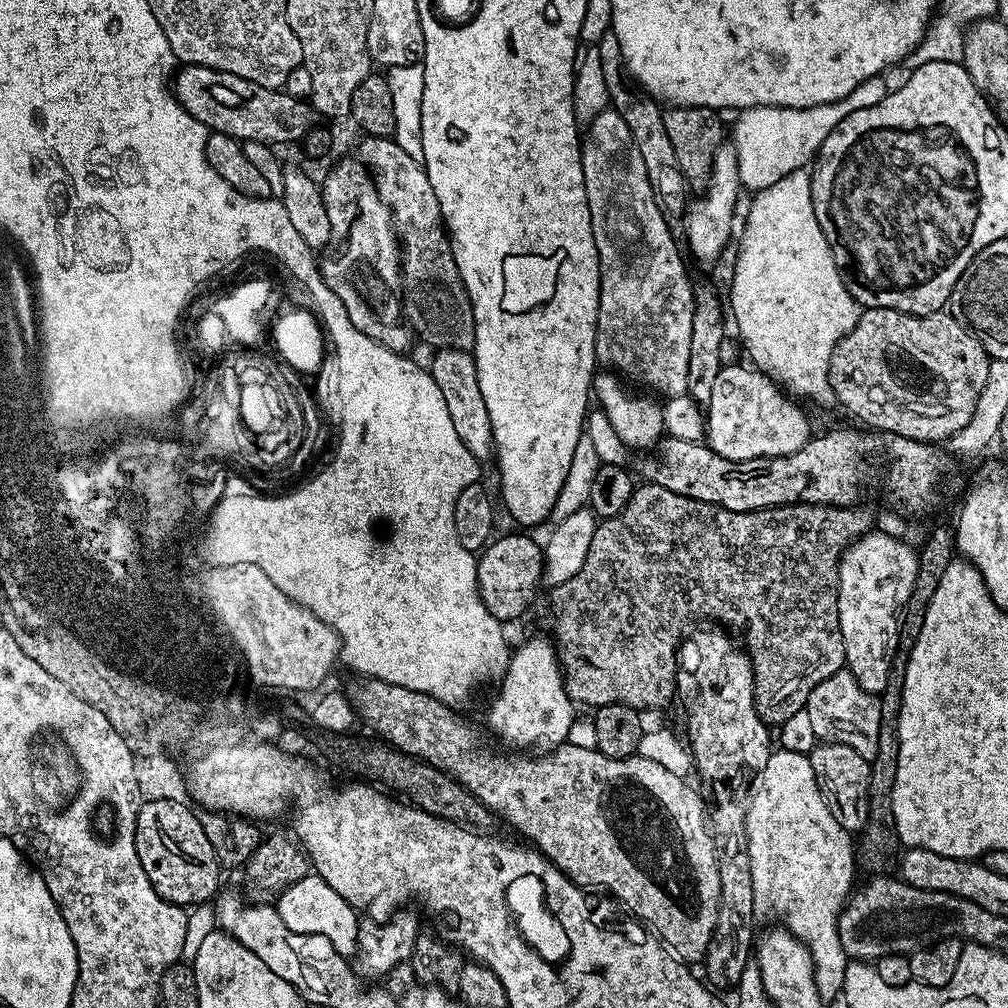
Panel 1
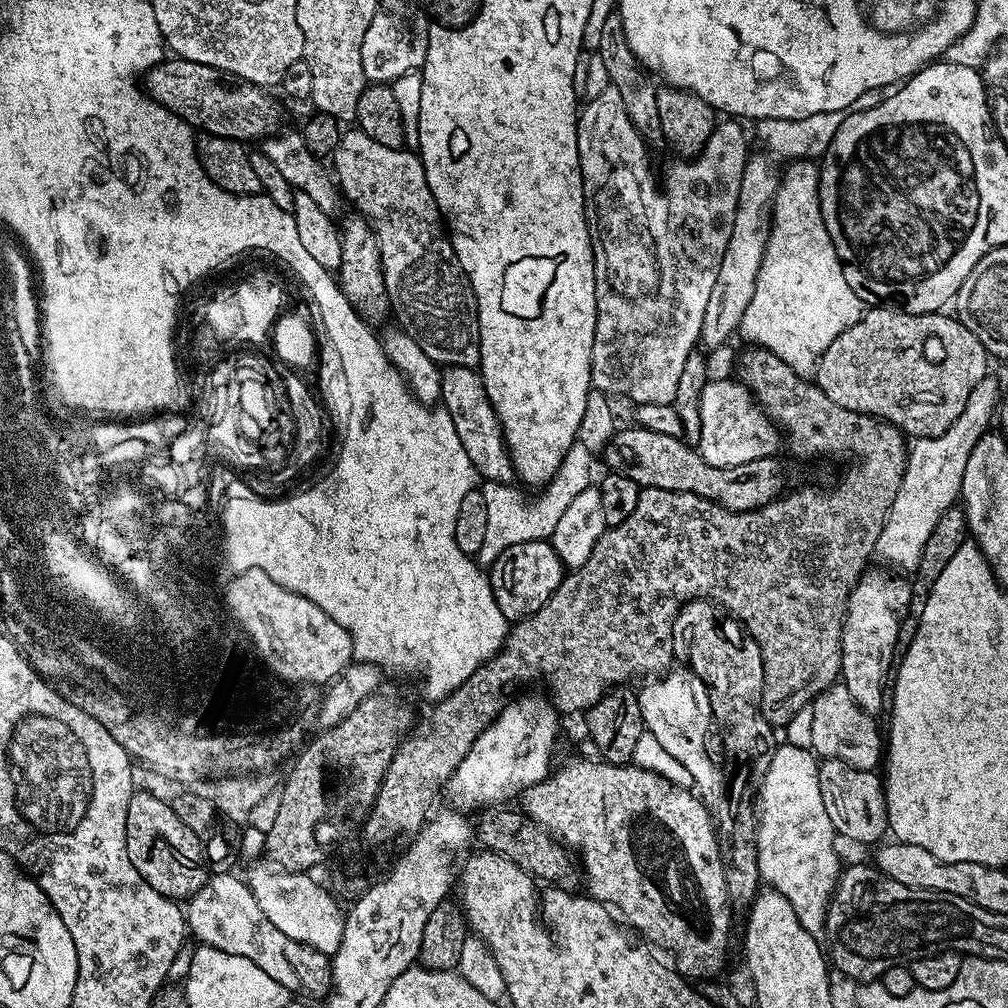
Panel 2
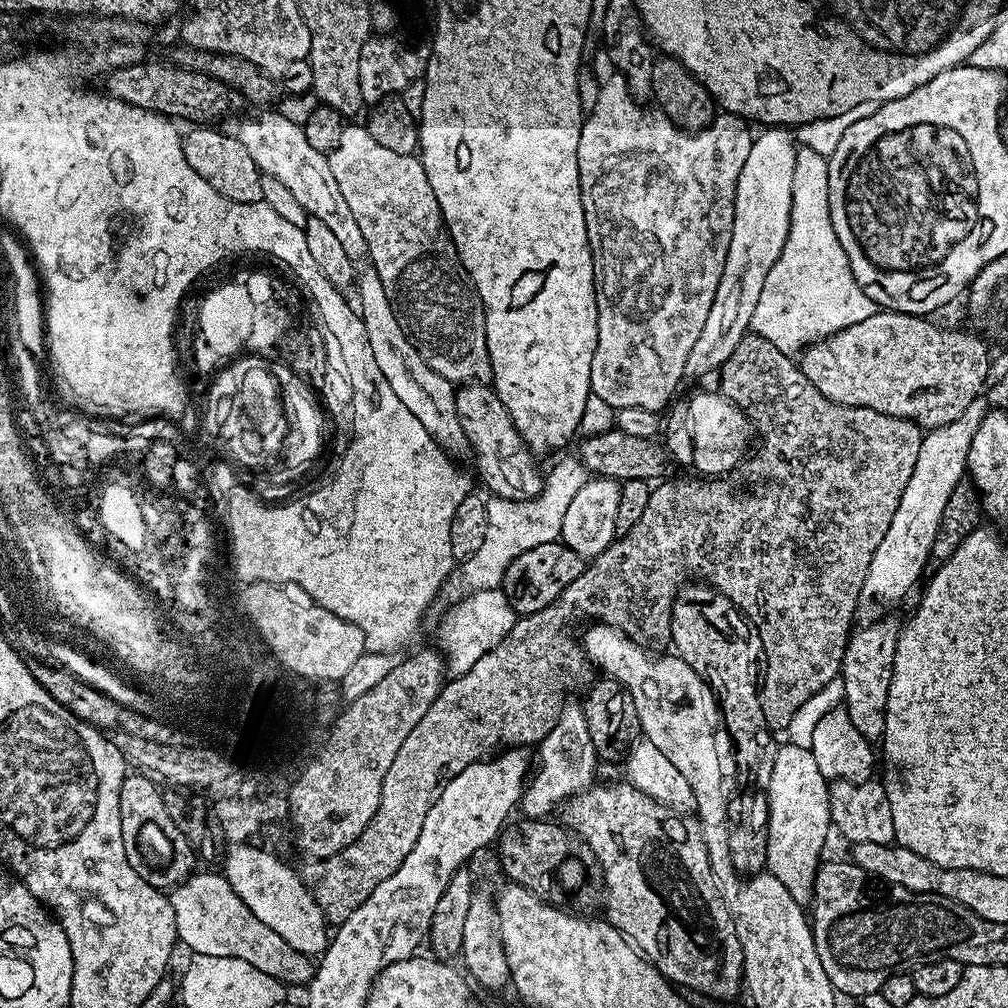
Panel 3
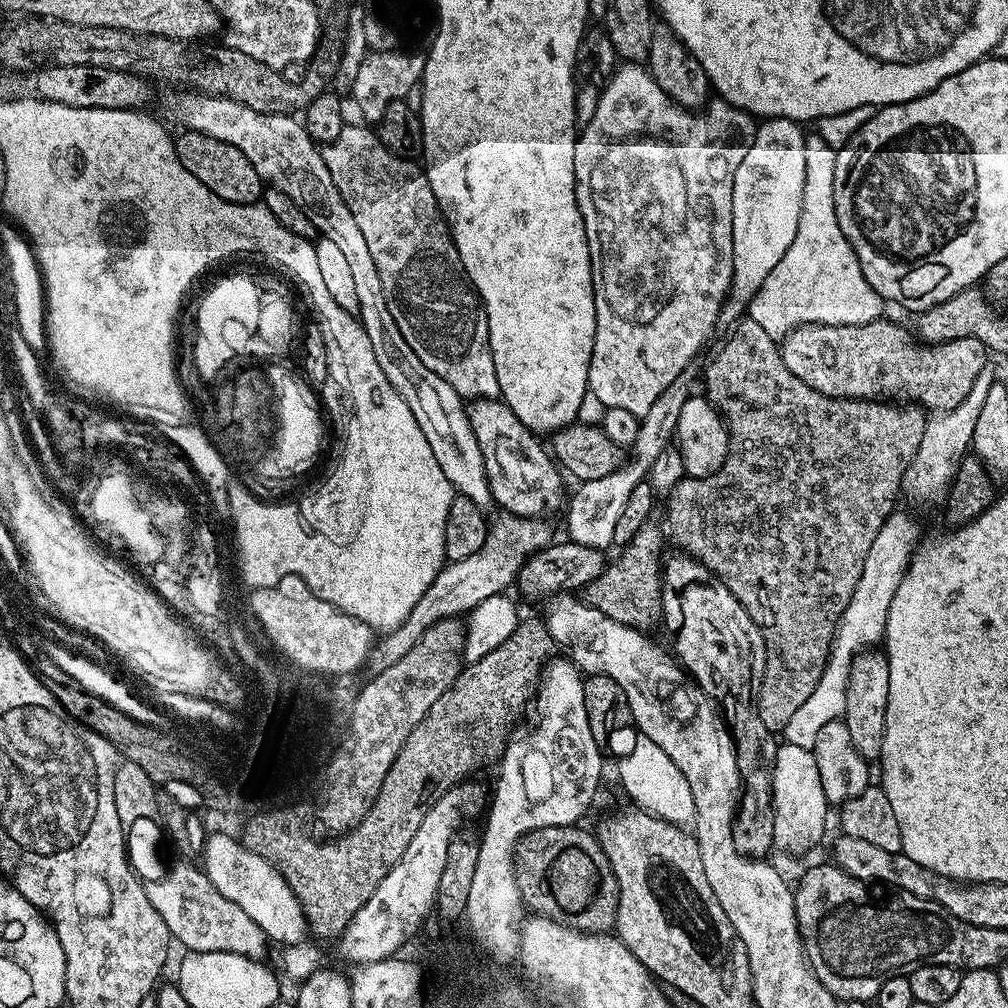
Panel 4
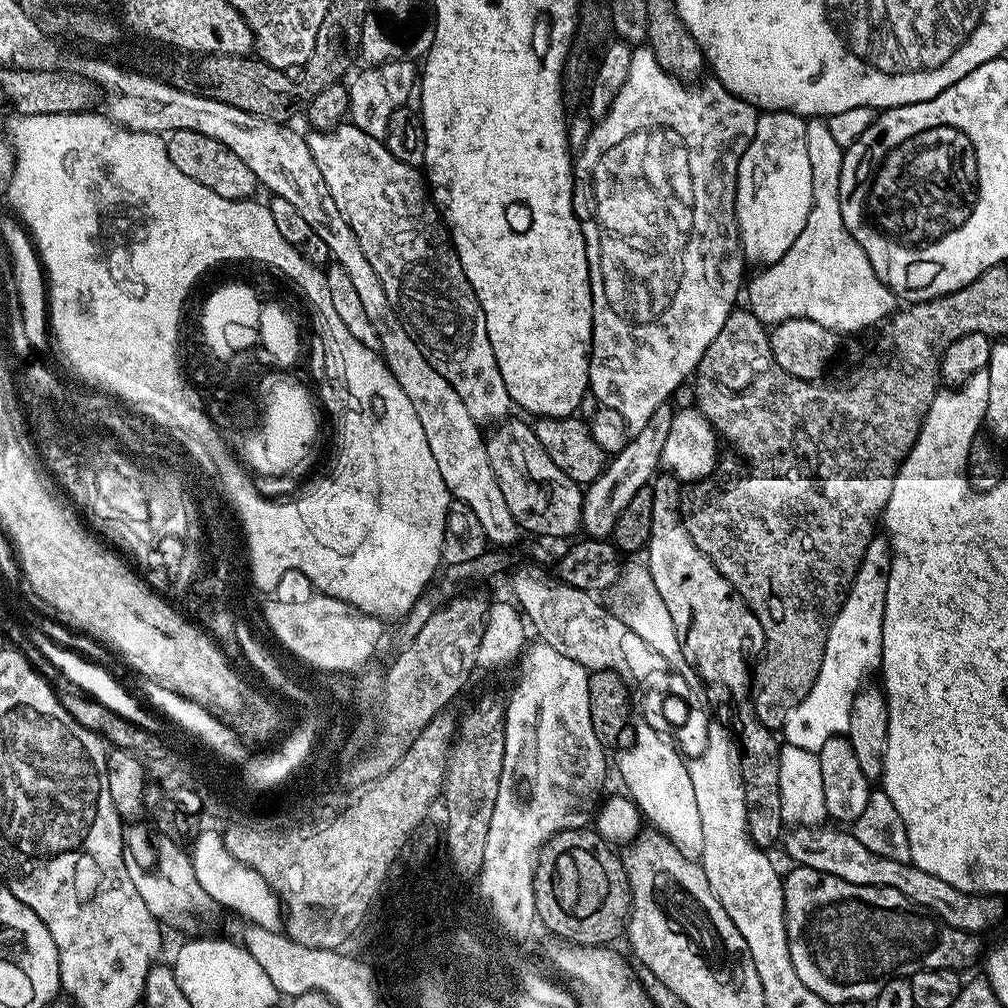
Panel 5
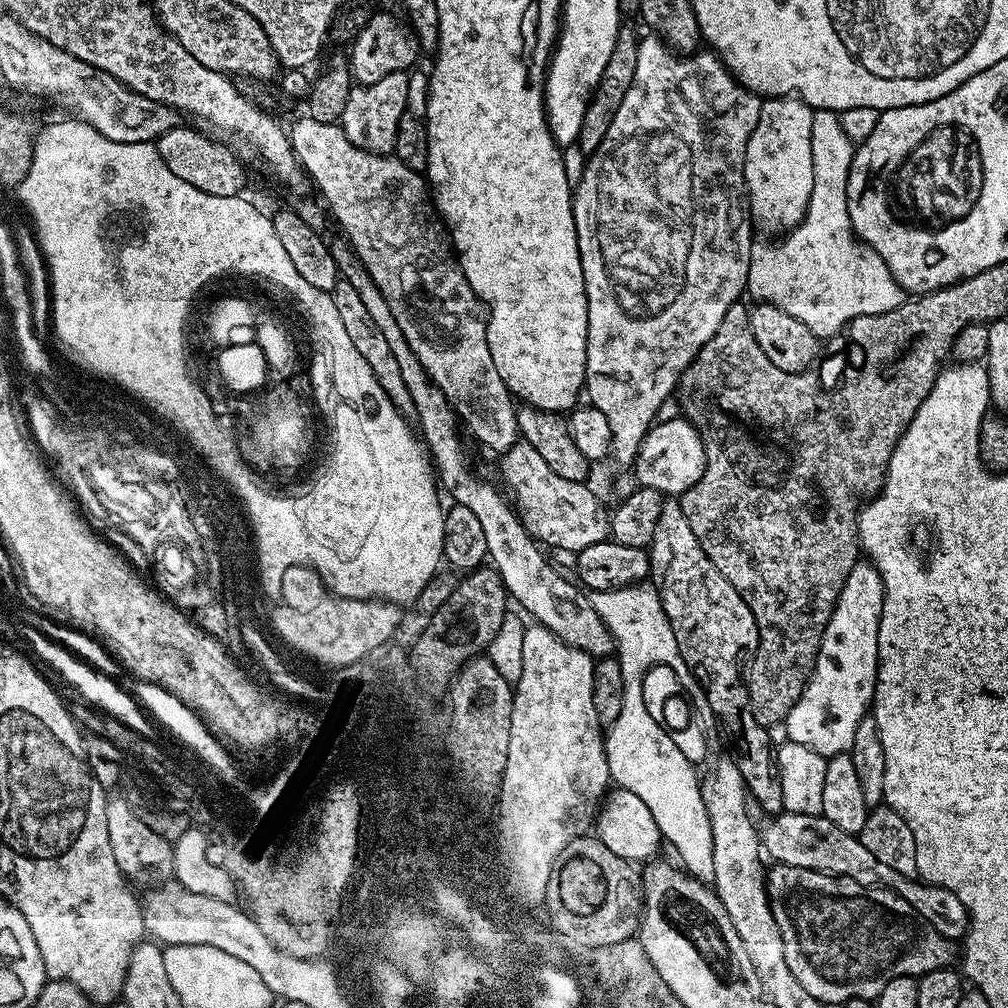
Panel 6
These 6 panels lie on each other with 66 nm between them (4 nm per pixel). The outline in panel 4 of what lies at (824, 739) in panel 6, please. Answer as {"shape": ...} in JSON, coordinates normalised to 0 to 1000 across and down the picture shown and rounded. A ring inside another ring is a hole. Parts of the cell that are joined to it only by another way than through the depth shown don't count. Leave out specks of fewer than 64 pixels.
{"shape":[[[896,506],[886,508],[875,526],[871,526],[871,534],[867,534],[867,539],[863,541],[863,550],[859,550],[859,559],[855,561],[855,573],[851,573],[851,581],[847,581],[843,601],[835,605],[835,613],[827,625],[819,665],[815,673],[812,673],[808,688],[804,688],[804,692],[800,692],[796,700],[792,700],[784,716],[780,716],[776,730],[781,737],[805,744],[808,736],[812,736],[812,727],[815,725],[815,720],[836,711],[839,704],[839,677],[843,677],[845,654],[862,641],[872,640],[876,636],[883,597],[887,597],[887,585],[891,585],[891,577],[895,577],[897,566],[914,536],[912,522]]]}

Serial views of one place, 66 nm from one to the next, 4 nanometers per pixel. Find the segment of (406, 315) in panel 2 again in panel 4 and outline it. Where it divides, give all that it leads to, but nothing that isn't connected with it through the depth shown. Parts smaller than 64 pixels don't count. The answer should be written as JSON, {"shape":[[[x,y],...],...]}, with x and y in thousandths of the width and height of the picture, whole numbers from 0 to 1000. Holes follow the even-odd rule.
{"shape":[[[349,125],[341,126],[333,140],[320,148],[319,154],[327,169],[327,177],[331,177],[331,185],[335,185],[335,192],[339,192],[343,204],[347,204],[347,212],[351,212],[351,220],[355,220],[355,225],[359,227],[359,233],[363,236],[363,244],[371,256],[371,264],[375,264],[375,273],[379,275],[379,288],[383,288],[383,300],[387,304],[387,312],[391,312],[391,319],[395,319],[395,327],[399,327],[399,335],[407,339],[411,351],[419,355],[423,367],[431,367],[435,375],[446,379],[446,383],[450,383],[452,390],[461,398],[493,396],[496,392],[496,384],[494,383],[494,371],[490,367],[490,351],[486,347],[484,316],[480,311],[480,304],[458,264],[458,256],[454,256],[452,242],[448,239],[448,229],[444,226],[444,219],[440,217],[440,211],[438,210],[431,196],[431,188],[427,188],[425,174],[422,173],[420,166],[412,159],[401,159],[398,155],[393,155],[387,149],[383,149],[379,145],[376,134],[370,128],[368,131],[365,127],[349,127]]]}

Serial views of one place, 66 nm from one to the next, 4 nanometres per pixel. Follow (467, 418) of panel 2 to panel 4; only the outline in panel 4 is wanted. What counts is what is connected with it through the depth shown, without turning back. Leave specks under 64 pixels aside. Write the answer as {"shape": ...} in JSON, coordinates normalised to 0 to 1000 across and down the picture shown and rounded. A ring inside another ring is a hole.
{"shape":[[[469,397],[463,402],[466,427],[470,427],[470,435],[474,435],[474,446],[478,446],[478,454],[482,462],[482,474],[486,482],[486,490],[499,507],[508,511],[531,514],[543,513],[561,495],[560,476],[557,465],[546,451],[545,445],[536,441],[537,434],[528,429],[518,419],[514,419],[514,411],[506,407],[499,397]]]}

